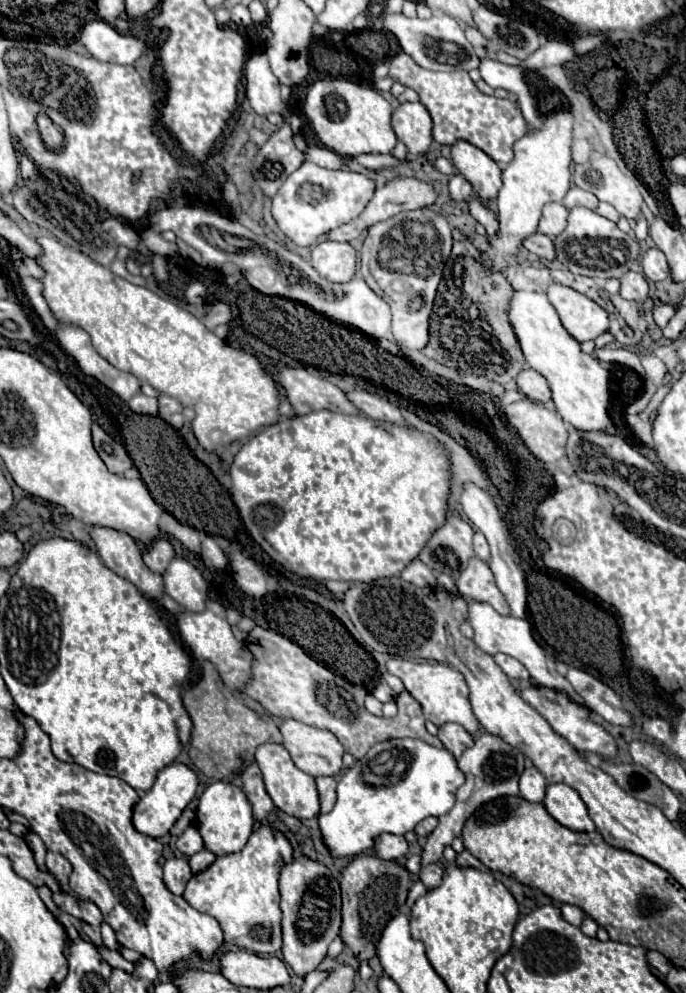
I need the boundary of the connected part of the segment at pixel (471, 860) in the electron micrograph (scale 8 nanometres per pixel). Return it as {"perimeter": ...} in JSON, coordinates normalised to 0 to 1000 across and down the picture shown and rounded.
{"perimeter":[[[672,857],[669,861],[666,861],[666,867],[663,867],[669,873],[692,873],[692,875],[707,875],[707,871],[695,865],[695,863],[690,863],[684,857]]]}

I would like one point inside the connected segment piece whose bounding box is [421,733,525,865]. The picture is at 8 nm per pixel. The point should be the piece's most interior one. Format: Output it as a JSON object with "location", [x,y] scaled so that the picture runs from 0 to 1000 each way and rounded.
{"location":[717,773]}

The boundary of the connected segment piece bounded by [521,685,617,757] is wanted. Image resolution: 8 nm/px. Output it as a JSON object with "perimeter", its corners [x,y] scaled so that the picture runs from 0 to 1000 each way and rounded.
{"perimeter":[[[771,692],[771,694],[762,694],[759,696],[762,704],[780,712],[797,726],[800,730],[815,738],[821,740],[844,758],[853,758],[853,756],[862,756],[862,758],[873,758],[879,762],[894,762],[899,758],[899,750],[894,746],[894,742],[873,730],[862,728],[859,726],[859,716],[835,706],[827,704],[827,700],[815,698],[815,696],[806,696],[806,694],[797,694],[797,692]]]}

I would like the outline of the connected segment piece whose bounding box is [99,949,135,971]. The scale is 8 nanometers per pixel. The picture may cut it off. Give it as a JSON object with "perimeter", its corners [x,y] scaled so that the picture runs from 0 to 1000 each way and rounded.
{"perimeter":[[[144,956],[144,960],[150,962],[150,966],[162,972],[162,974],[168,974],[168,976],[176,976],[176,978],[194,978],[194,970],[188,970],[185,966],[179,966],[176,964],[176,960],[171,960],[171,958],[162,958],[162,956]]]}

